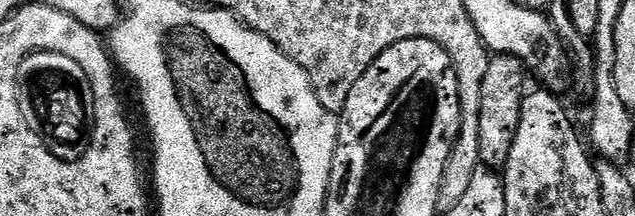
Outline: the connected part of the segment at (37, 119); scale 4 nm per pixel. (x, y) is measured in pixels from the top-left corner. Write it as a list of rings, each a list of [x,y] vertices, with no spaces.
[[[45,50],[25,58],[20,65],[20,107],[58,160],[76,162],[86,156],[96,123],[94,88],[90,88],[90,80],[78,60],[62,52]]]

